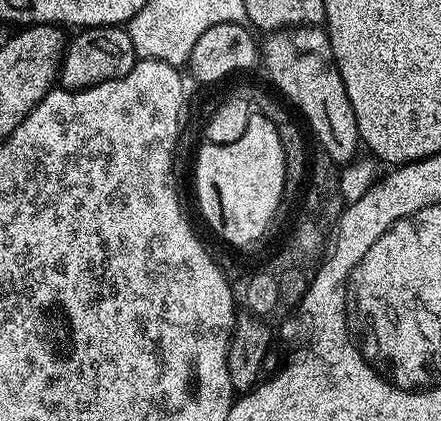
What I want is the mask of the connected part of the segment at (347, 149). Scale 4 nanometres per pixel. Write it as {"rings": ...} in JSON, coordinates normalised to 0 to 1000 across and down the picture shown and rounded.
{"rings":[[[726,59],[662,64],[615,76],[601,93],[608,95],[594,102],[594,140],[605,164],[624,178],[626,195],[644,207],[644,216],[689,254],[757,382],[769,392],[794,385],[807,368],[807,349],[819,347],[816,318],[794,230],[785,230],[785,211],[757,145],[741,71]]]}

